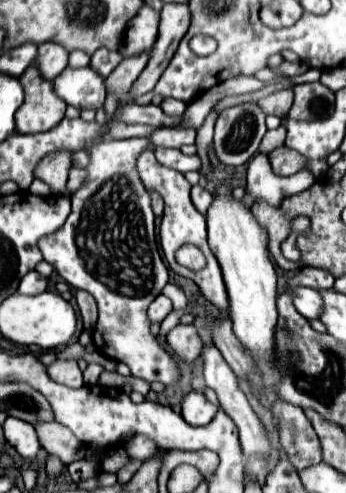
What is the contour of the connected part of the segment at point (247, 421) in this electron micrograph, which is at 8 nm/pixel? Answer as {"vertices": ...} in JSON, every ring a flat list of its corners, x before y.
{"vertices":[[210,343,208,345,202,345,202,355,200,357,204,361,204,379,206,379,206,385,216,391,218,401,220,401,220,407,234,419,234,423,240,429,240,443,242,443,244,455,266,453,268,451,268,437,264,433,264,427,262,427,260,419,258,419,258,415,252,411,252,407,248,403,248,397,240,391,238,381,236,381,236,375,230,369,230,365,224,361,224,357,220,355,220,351,214,345,210,345]]}

